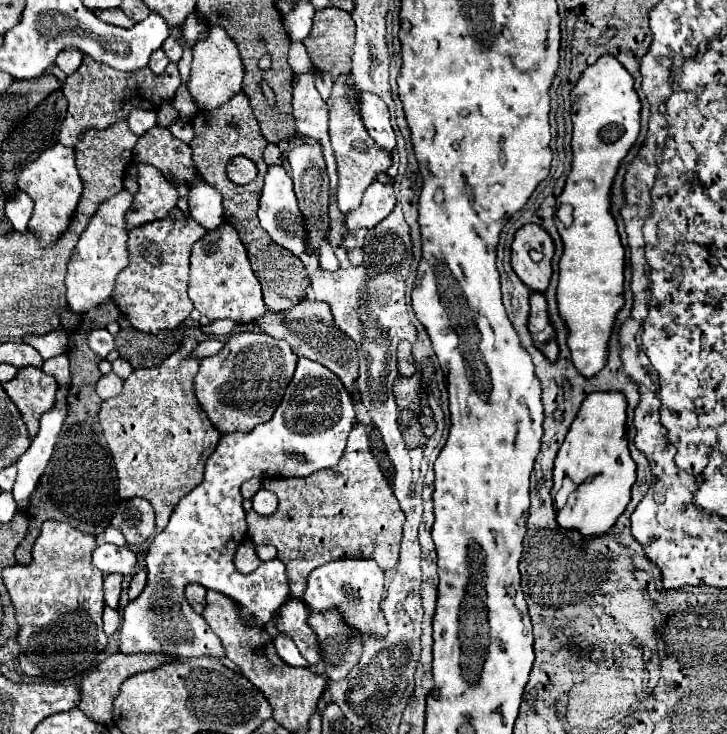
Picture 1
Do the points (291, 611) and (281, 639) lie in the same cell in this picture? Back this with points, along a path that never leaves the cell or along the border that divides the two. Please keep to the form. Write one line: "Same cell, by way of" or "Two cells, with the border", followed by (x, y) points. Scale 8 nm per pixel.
Two cells, with the border (279, 633), (287, 634), (289, 636), (289, 639), (294, 640), (294, 644), (296, 644), (296, 646), (298, 647), (300, 654), (308, 661), (309, 667)

